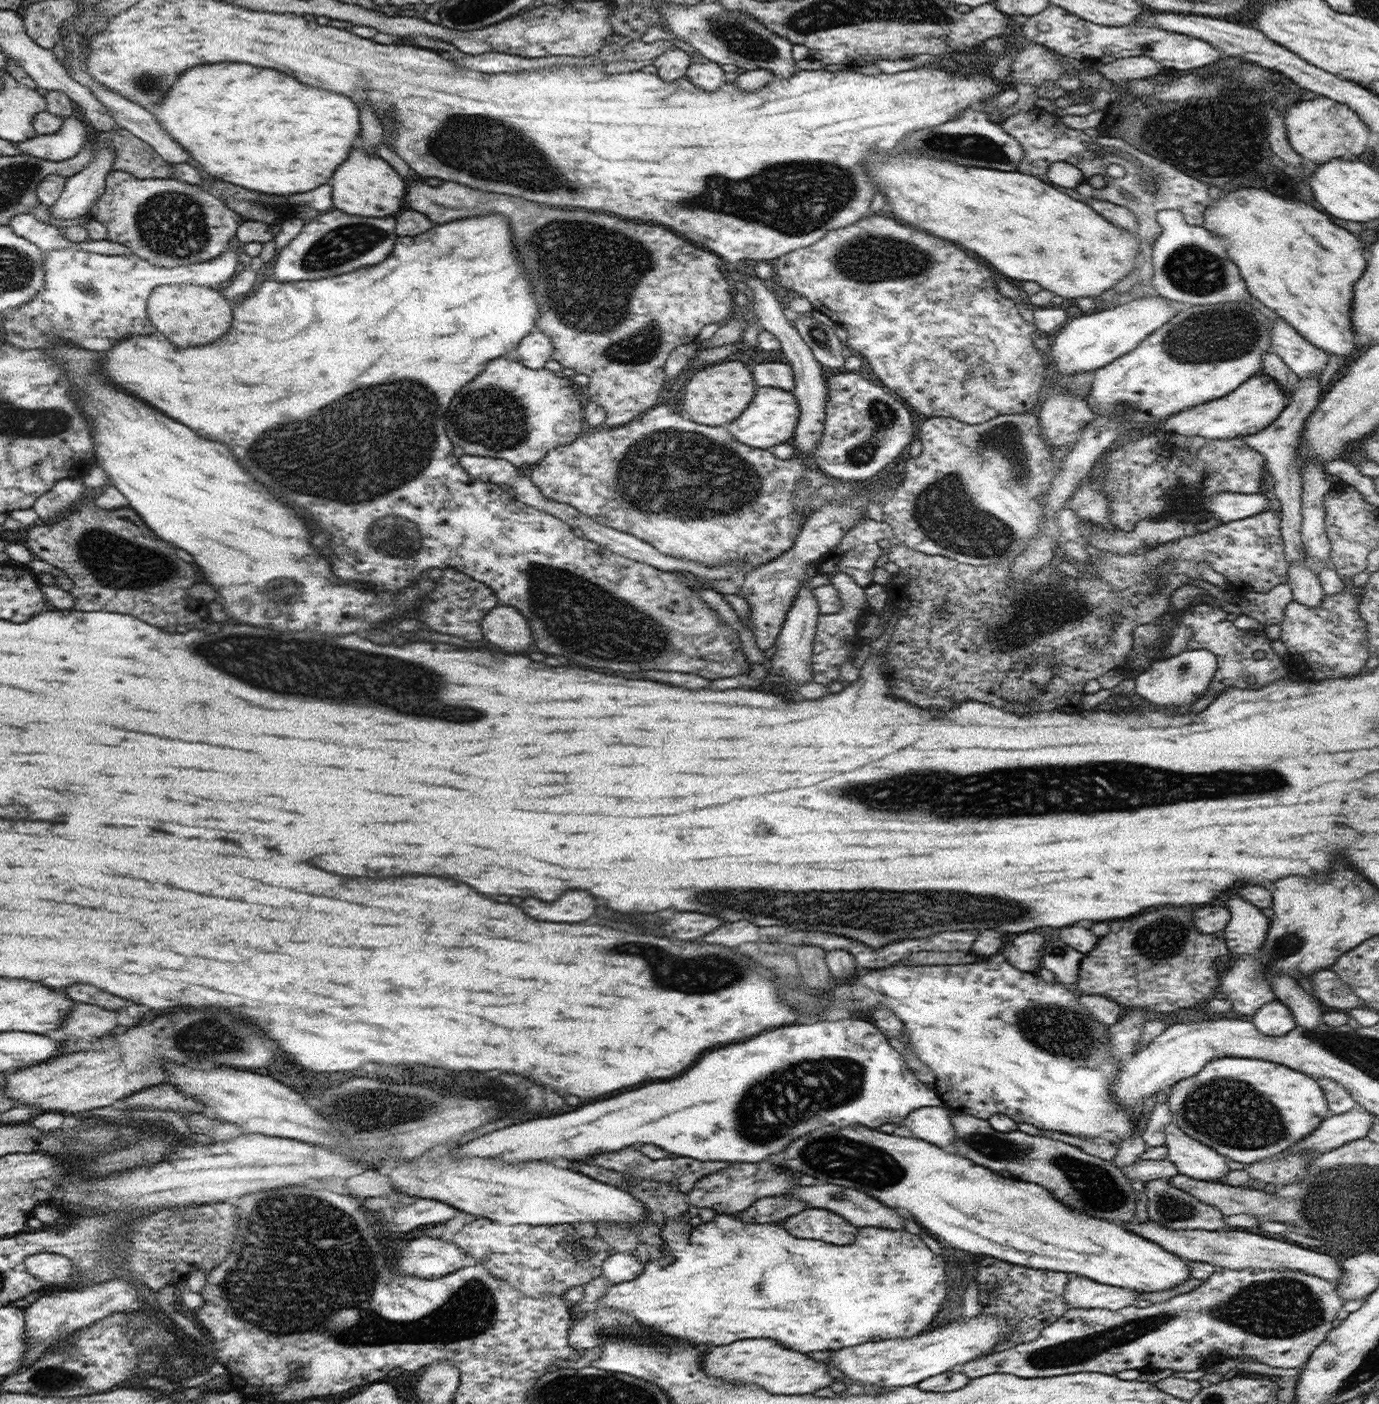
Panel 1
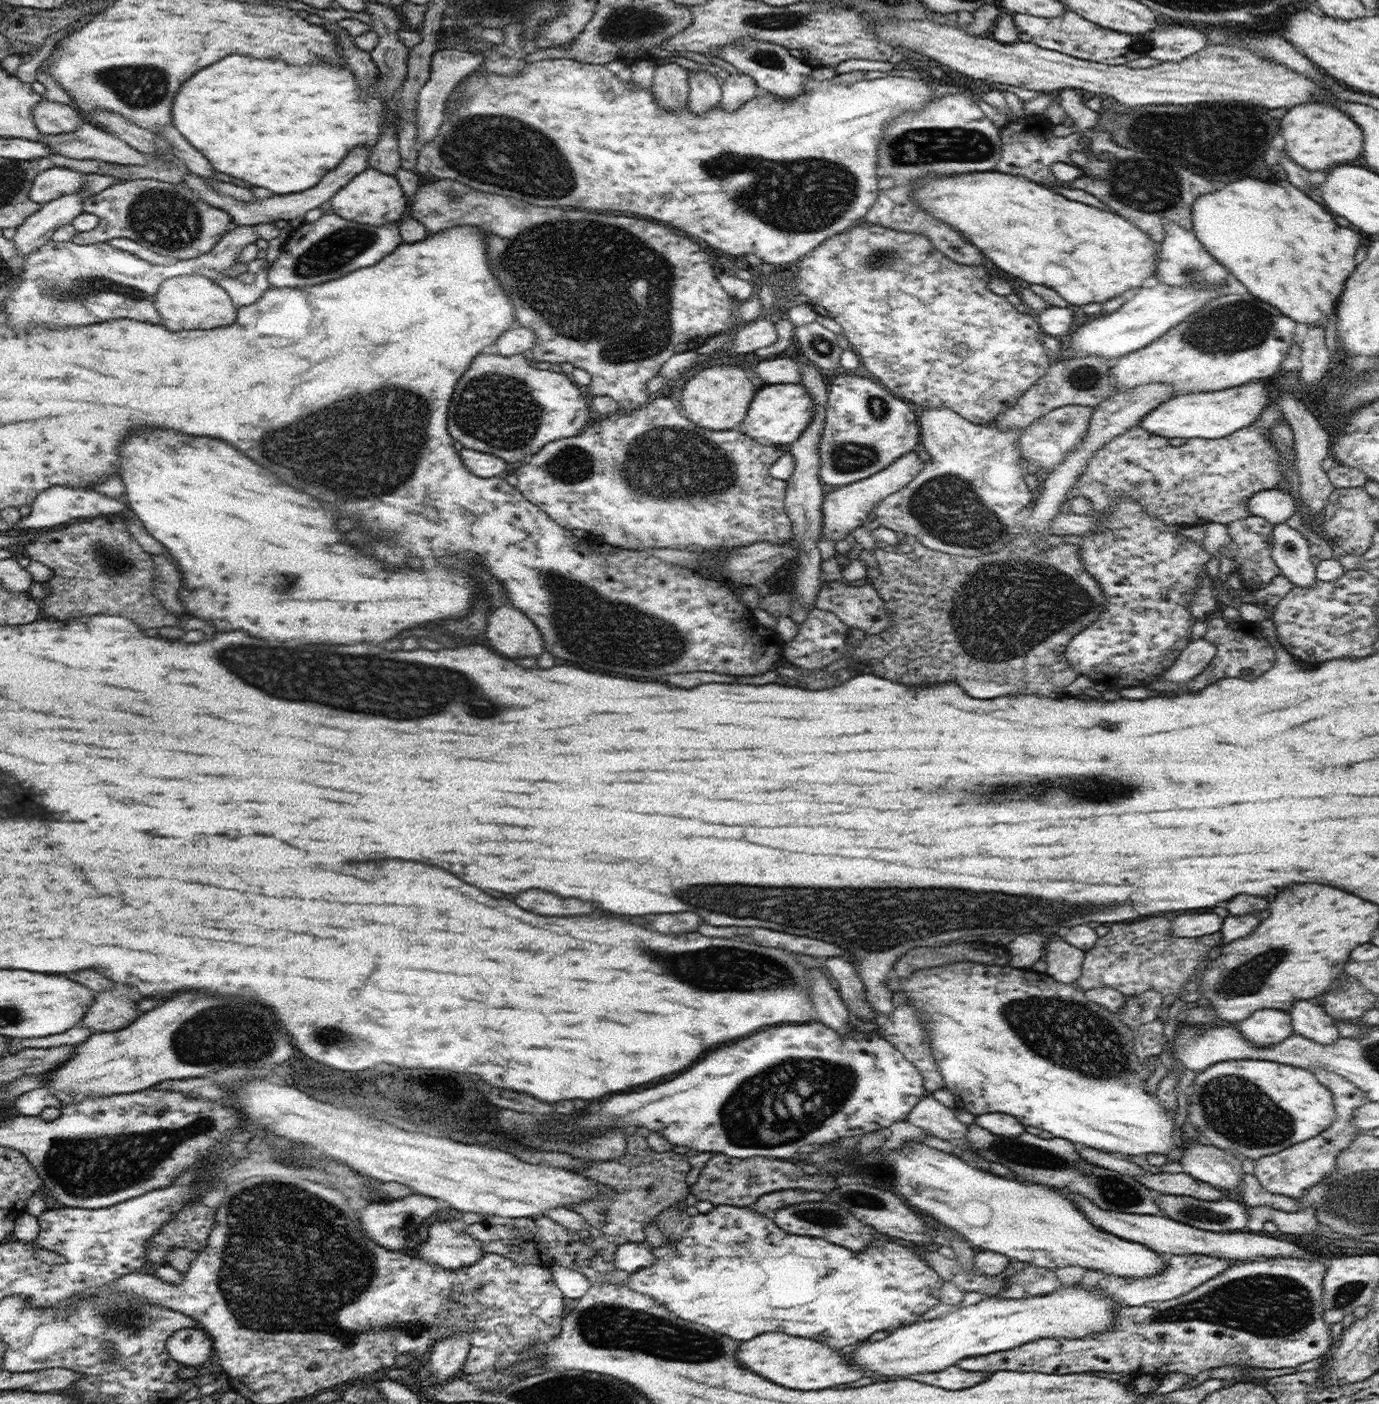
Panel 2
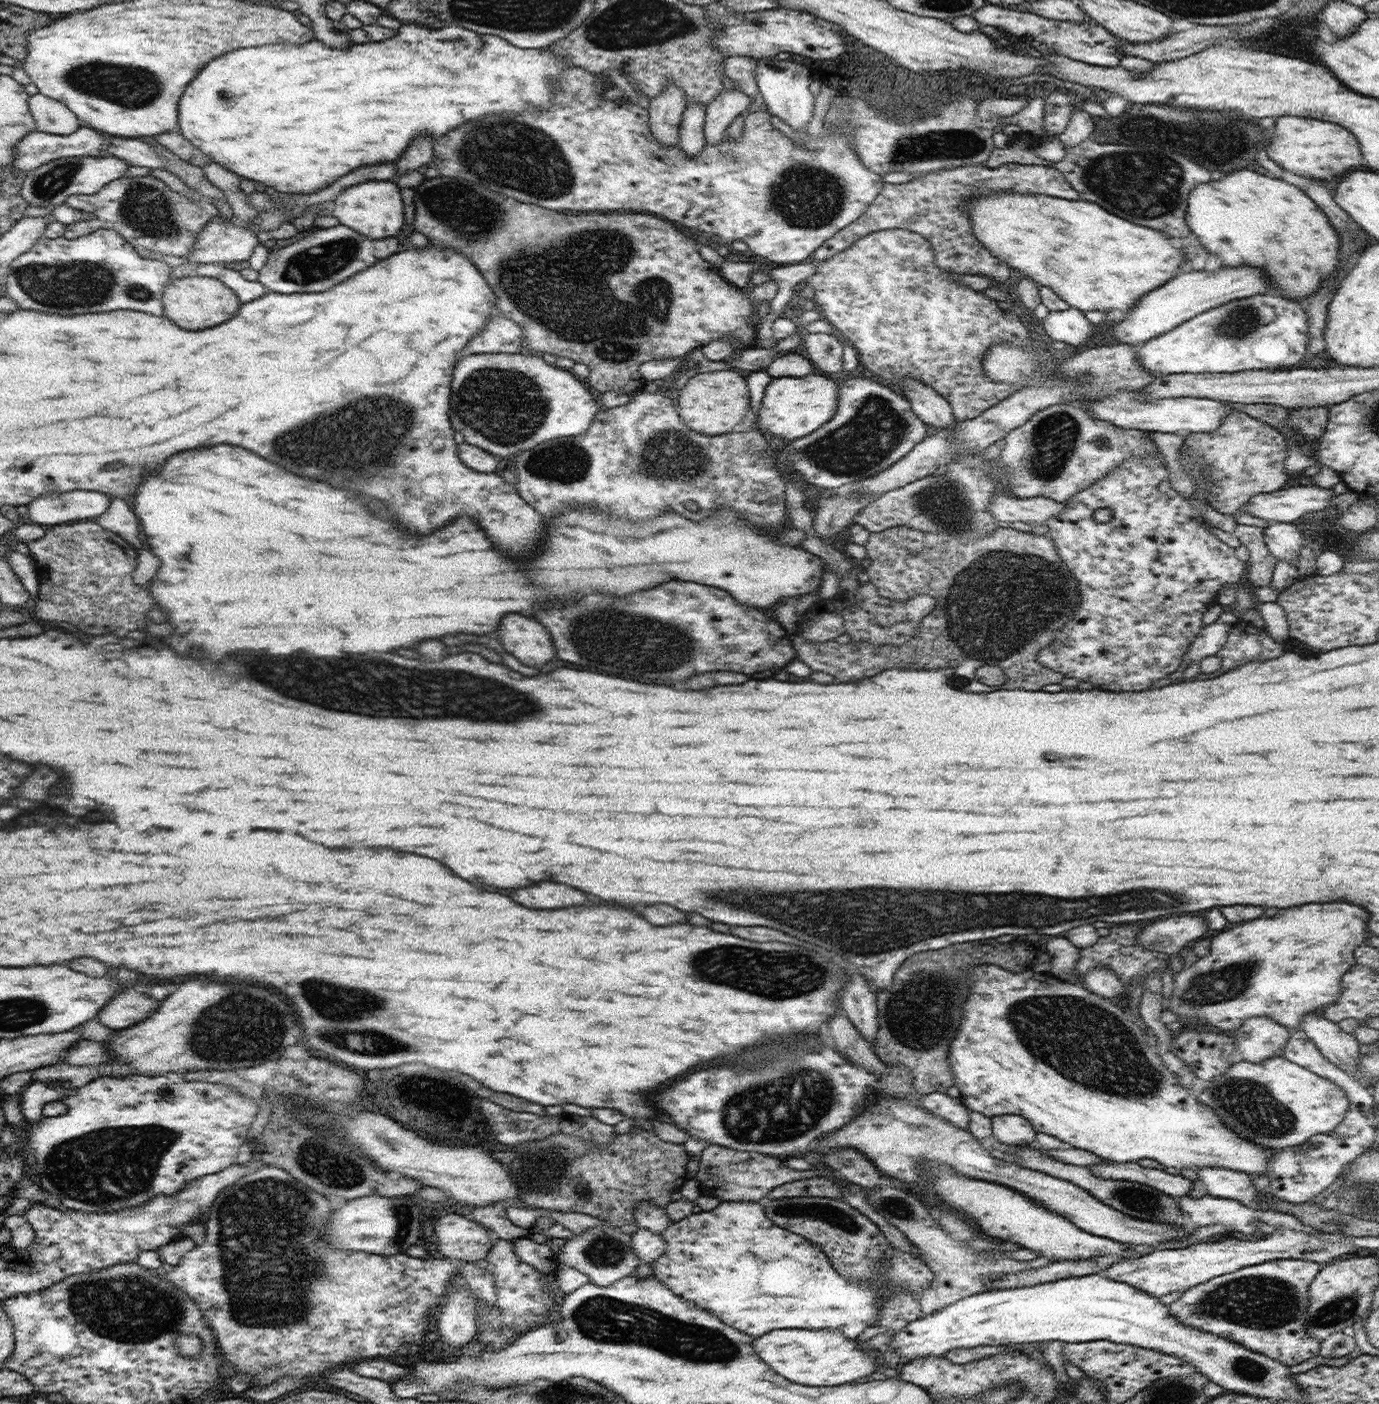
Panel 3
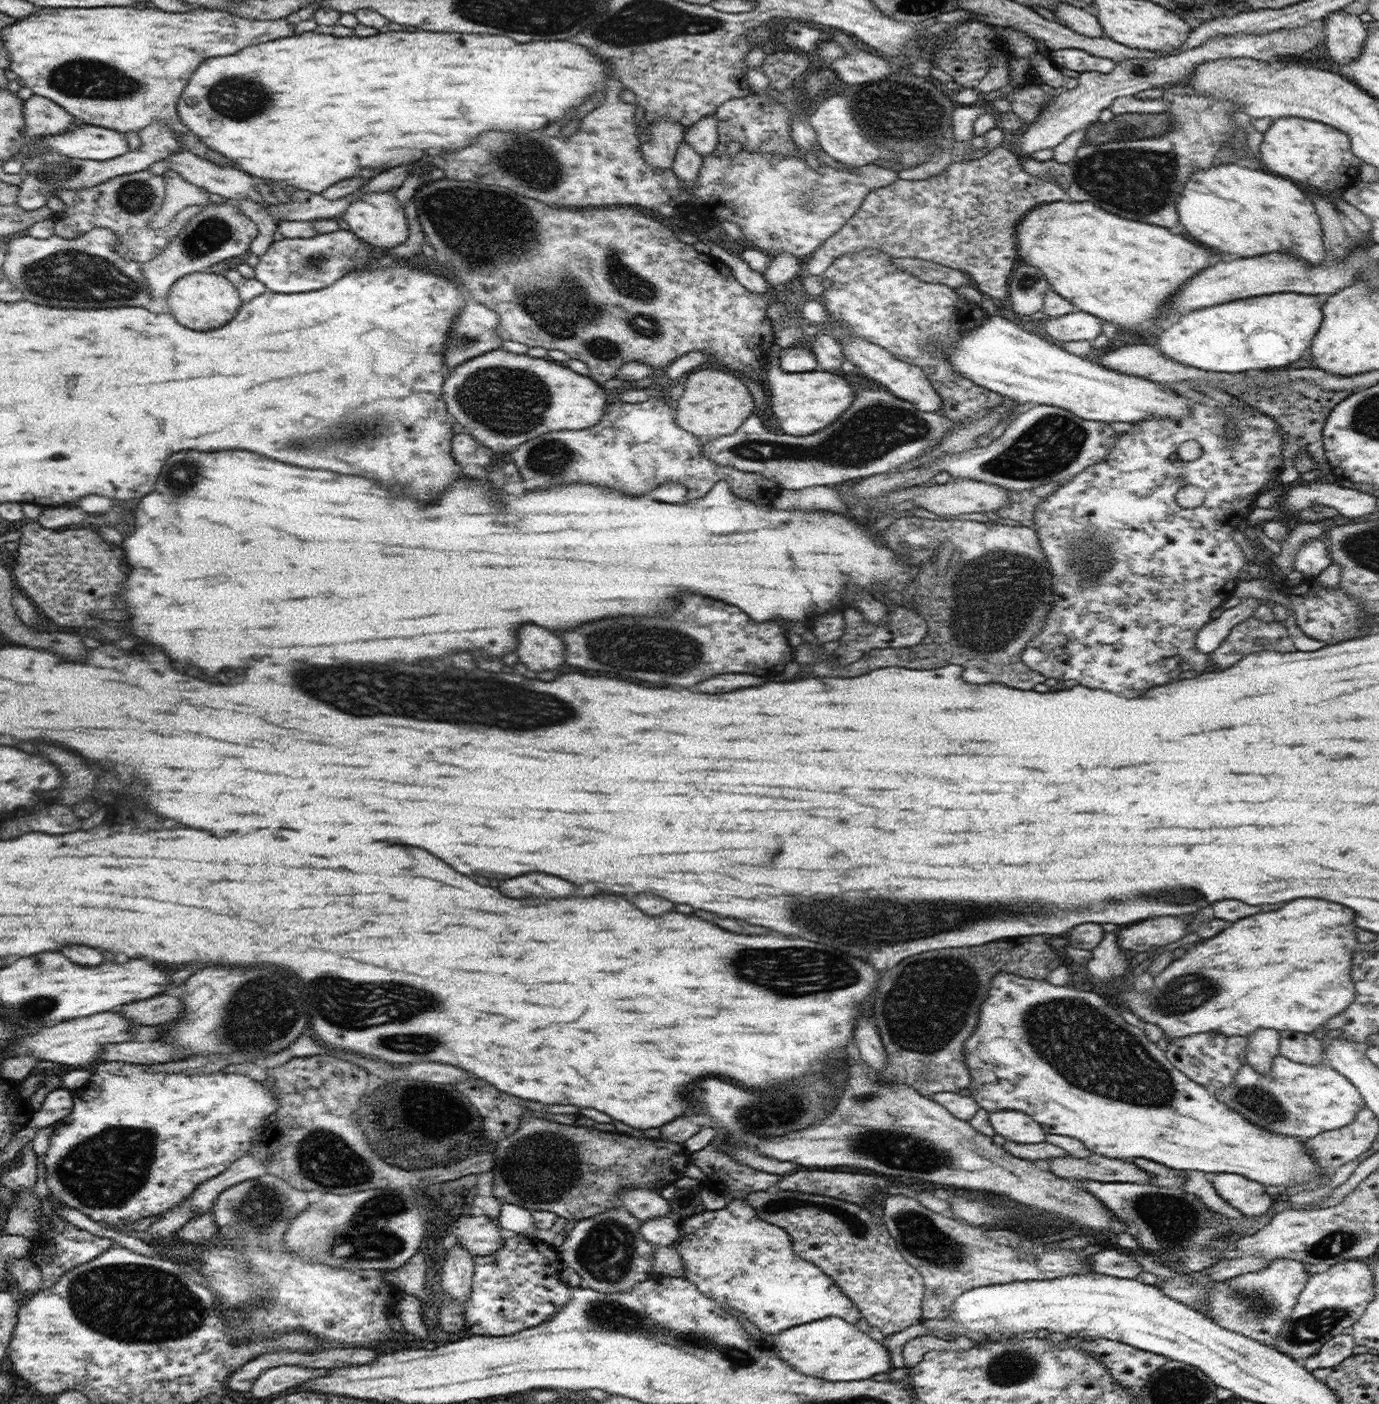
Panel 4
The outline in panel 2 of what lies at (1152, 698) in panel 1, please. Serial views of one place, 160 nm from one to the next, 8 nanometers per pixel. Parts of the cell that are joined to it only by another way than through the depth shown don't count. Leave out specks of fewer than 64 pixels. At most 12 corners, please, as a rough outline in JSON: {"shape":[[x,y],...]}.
{"shape":[[1205,638],[1191,640],[1161,680],[1192,684],[1216,656]]}

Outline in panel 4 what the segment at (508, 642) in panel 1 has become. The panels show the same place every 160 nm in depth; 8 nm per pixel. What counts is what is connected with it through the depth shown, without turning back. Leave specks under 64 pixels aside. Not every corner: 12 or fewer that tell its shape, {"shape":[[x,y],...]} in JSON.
{"shape":[[540,626],[518,632],[520,662],[530,670],[564,664],[562,640]]}

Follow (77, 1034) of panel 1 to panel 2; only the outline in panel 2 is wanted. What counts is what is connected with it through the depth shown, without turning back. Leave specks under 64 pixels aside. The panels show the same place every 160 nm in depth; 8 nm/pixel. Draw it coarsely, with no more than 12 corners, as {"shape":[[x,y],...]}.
{"shape":[[110,990],[94,998],[82,1025],[94,1033],[130,1026],[136,1002]]}

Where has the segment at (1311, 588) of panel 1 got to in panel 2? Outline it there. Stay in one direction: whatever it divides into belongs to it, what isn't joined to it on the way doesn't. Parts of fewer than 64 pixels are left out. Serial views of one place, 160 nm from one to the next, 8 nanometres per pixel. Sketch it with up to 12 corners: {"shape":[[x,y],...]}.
{"shape":[[1285,522],[1273,525],[1270,552],[1296,587],[1317,576],[1308,540]]}

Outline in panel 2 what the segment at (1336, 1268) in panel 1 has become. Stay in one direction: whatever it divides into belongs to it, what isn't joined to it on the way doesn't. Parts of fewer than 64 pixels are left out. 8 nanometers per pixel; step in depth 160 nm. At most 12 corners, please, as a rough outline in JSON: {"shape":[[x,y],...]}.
{"shape":[[1067,1194],[1092,1224],[1162,1255],[1231,1262],[1313,1260],[1278,1235],[1212,1232],[1166,1215],[1102,1210]]}

